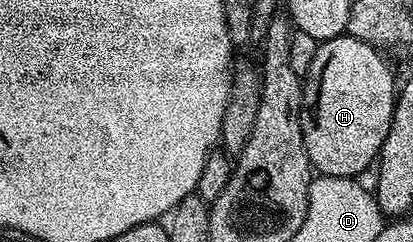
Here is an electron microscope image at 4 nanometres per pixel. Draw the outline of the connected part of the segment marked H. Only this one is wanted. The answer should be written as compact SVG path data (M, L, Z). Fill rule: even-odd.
M346 33L319 43L313 65L309 65L309 73L303 79L301 113L301 129L307 156L319 175L346 179L359 177L371 162L372 166L379 159L379 150L385 145L385 137L389 137L389 125L393 121L397 98L397 79L395 83L395 75L391 72L390 65L383 60L383 55L380 48L365 41L357 41L357 37Z

